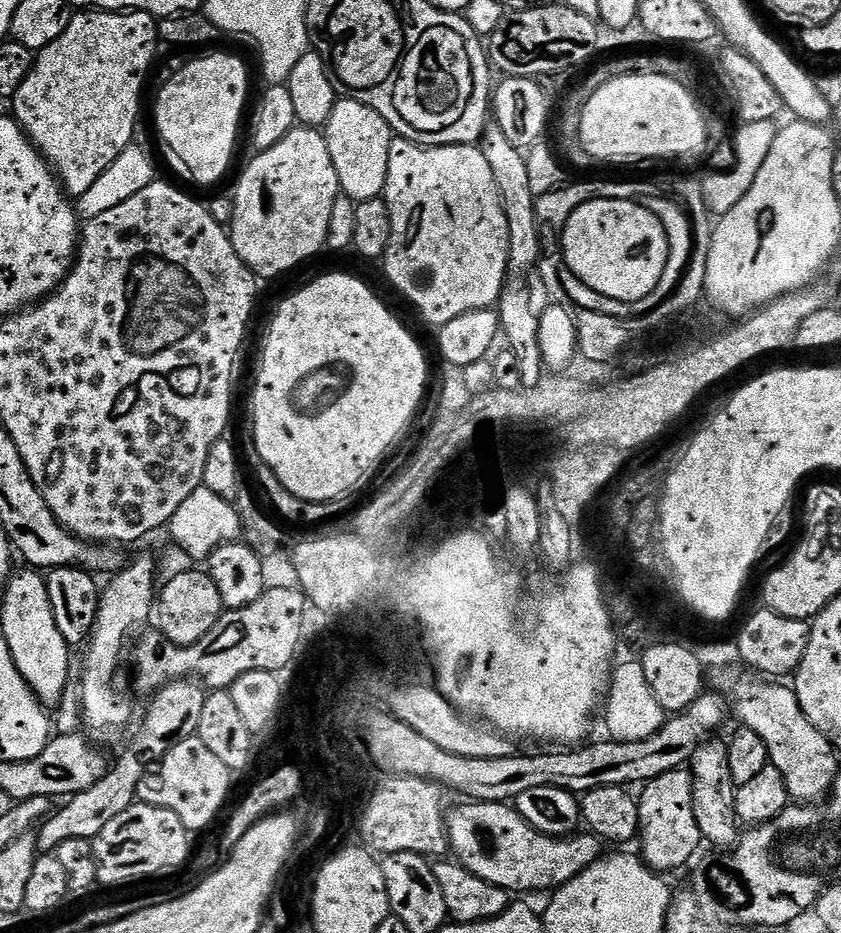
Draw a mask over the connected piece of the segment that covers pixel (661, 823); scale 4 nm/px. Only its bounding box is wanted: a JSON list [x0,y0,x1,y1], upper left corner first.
[638,768,702,874]

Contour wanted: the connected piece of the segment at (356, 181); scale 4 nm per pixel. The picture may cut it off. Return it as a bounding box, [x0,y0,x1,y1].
[322,99,394,202]

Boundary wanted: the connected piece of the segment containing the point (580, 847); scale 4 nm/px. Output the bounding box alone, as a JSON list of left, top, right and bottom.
[447,802,602,894]

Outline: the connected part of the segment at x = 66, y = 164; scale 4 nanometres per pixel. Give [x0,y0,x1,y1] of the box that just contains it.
[10,10,158,198]

